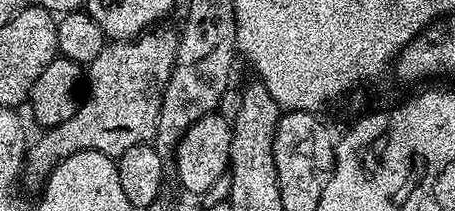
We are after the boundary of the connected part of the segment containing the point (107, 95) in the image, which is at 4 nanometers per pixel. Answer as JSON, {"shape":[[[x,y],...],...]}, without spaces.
{"shape":[[[165,28],[147,30],[133,40],[107,43],[100,50],[85,73],[84,84],[90,89],[85,89],[76,114],[68,122],[60,122],[60,126],[45,129],[43,136],[29,145],[24,169],[27,181],[41,185],[60,161],[77,152],[99,152],[117,158],[124,150],[132,150],[132,146],[153,141],[162,91],[177,60],[179,33]]]}

